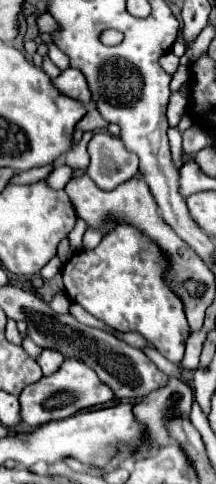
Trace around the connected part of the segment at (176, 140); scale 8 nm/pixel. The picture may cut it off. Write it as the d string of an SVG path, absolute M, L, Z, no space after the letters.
M170 127L168 129L168 139L170 139L174 163L176 163L176 167L180 167L182 165L182 161L180 161L180 155L182 155L182 135L180 135L178 127Z

